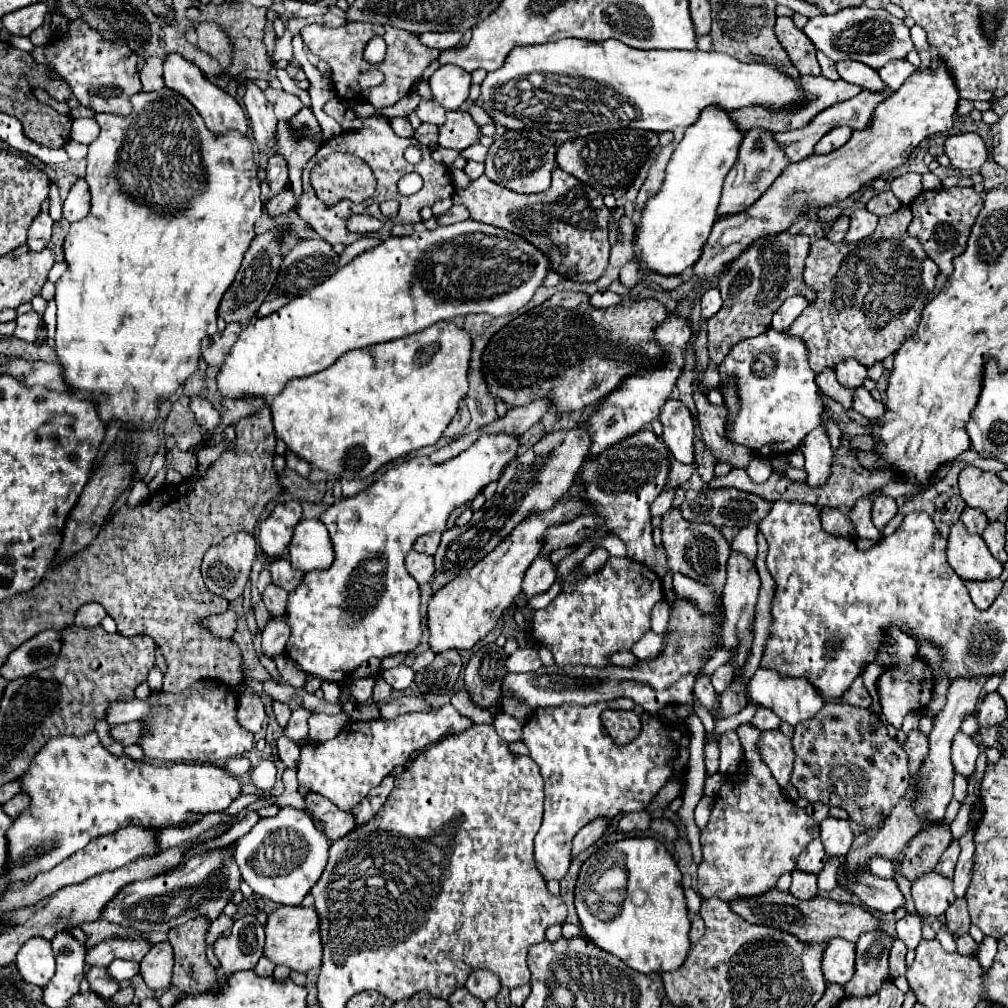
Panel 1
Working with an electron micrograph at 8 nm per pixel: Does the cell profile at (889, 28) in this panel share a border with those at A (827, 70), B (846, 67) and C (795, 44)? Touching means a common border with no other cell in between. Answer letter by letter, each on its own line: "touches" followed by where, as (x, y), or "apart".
A: touches (827, 56)
B: touches (859, 62)
C: touches (809, 39)

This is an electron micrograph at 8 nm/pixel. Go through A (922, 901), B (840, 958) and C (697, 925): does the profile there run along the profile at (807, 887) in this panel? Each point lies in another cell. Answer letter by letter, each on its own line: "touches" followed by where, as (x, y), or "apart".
A: apart
B: apart
C: apart

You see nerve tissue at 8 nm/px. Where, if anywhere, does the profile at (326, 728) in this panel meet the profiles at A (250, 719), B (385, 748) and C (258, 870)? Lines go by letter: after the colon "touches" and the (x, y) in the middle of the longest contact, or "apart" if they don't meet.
A: apart
B: touches (332, 738)
C: apart

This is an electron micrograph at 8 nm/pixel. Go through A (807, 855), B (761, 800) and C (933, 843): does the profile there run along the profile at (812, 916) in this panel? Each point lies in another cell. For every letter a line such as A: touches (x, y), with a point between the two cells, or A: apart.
A: apart
B: touches (752, 897)
C: apart

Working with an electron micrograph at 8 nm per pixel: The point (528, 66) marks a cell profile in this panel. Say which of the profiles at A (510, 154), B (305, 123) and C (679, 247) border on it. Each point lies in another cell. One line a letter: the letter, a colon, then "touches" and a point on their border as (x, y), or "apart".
A: touches (533, 129)
B: apart
C: touches (707, 108)

